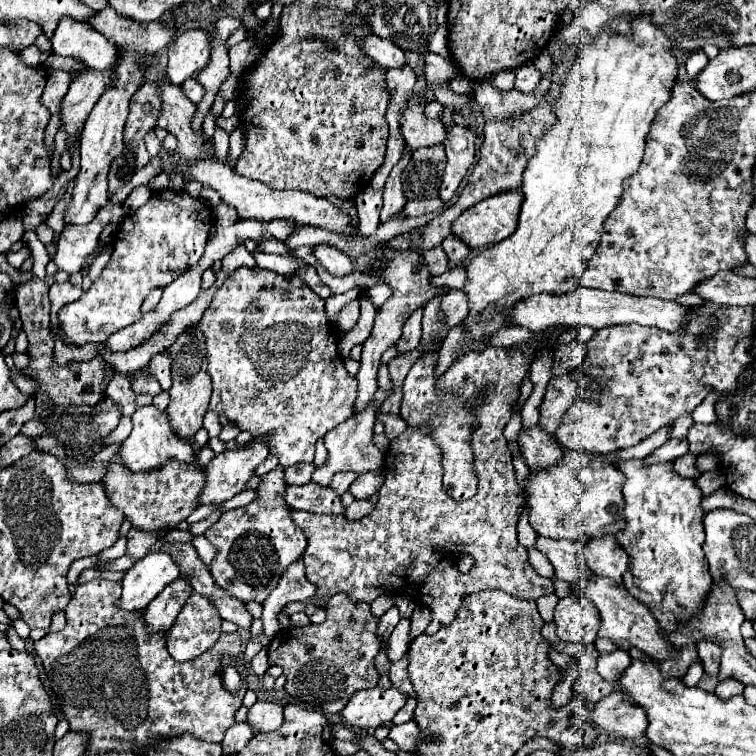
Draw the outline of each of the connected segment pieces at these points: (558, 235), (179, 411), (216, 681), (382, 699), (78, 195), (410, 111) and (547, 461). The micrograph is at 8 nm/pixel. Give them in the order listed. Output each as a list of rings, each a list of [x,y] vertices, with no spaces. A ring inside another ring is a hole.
[[[650,16],[634,18],[628,34],[618,32],[606,22],[592,42],[580,46],[576,62],[554,102],[556,124],[536,140],[536,152],[524,170],[524,204],[516,232],[506,240],[480,250],[466,268],[466,284],[460,290],[468,296],[468,316],[464,318],[462,328],[470,334],[470,340],[458,348],[456,360],[462,354],[486,350],[490,346],[490,336],[510,324],[508,316],[502,316],[500,312],[496,312],[490,322],[484,322],[482,312],[490,304],[498,310],[510,310],[516,302],[526,300],[532,294],[566,294],[578,286],[588,258],[598,248],[602,224],[622,198],[624,178],[634,176],[640,166],[650,124],[656,110],[668,102],[676,74],[678,62],[672,52],[672,42]]]
[[[190,326],[168,348],[168,354],[172,358],[172,388],[170,388],[170,406],[166,412],[176,434],[180,434],[180,438],[192,438],[202,428],[202,418],[208,410],[208,400],[212,394],[212,382],[206,372],[208,360],[206,360],[204,332],[198,326]]]
[[[92,580],[92,582],[86,582],[86,584],[80,584],[74,588],[72,592],[72,598],[66,606],[66,628],[62,632],[54,632],[54,634],[48,634],[46,638],[34,642],[34,650],[36,654],[40,656],[44,668],[46,668],[46,676],[50,678],[50,684],[54,686],[54,692],[58,692],[58,698],[64,700],[62,702],[62,712],[64,712],[64,718],[70,722],[70,728],[72,730],[88,730],[90,732],[90,748],[86,754],[102,754],[102,752],[142,752],[144,746],[148,746],[148,742],[152,740],[152,736],[156,734],[184,734],[184,732],[190,732],[194,734],[196,738],[204,740],[204,742],[222,742],[224,738],[224,732],[234,724],[234,714],[236,710],[242,706],[242,698],[248,690],[248,680],[244,676],[244,664],[240,660],[242,656],[242,642],[240,642],[240,636],[238,632],[234,634],[222,634],[218,638],[218,642],[208,650],[204,652],[202,656],[198,656],[196,660],[188,660],[188,662],[176,662],[170,654],[168,654],[168,648],[166,648],[166,640],[164,636],[166,634],[148,634],[144,630],[144,620],[142,620],[142,614],[132,614],[132,612],[126,612],[126,610],[120,610],[116,608],[116,598],[120,596],[120,582],[110,582],[110,580]],[[222,656],[230,656],[230,662],[228,666],[232,668],[238,668],[240,672],[240,678],[242,678],[242,686],[236,690],[236,692],[230,692],[224,682],[222,682],[222,672],[224,672],[224,666],[222,666]]]
[[[394,686],[360,690],[342,710],[342,718],[354,728],[378,728],[380,724],[390,722],[394,714],[406,704],[406,700],[408,696]]]
[[[124,58],[124,66],[120,66],[120,70],[112,70],[112,72],[116,76],[114,86],[94,106],[94,110],[88,116],[84,130],[82,130],[80,170],[74,178],[72,200],[64,212],[64,224],[88,224],[94,220],[96,212],[100,208],[104,208],[108,202],[108,172],[110,172],[114,158],[124,148],[122,132],[124,132],[124,124],[128,118],[128,104],[130,104],[132,94],[138,90],[140,82],[144,78],[140,74],[140,70],[136,70],[136,66],[132,66],[132,58]]]
[[[414,94],[400,118],[400,132],[404,136],[404,142],[414,150],[422,146],[442,144],[446,138],[446,128],[442,126],[442,122],[428,120],[424,116],[424,104],[426,102],[418,94]]]
[[[538,424],[532,428],[522,428],[518,434],[518,444],[526,464],[532,470],[552,466],[556,464],[556,460],[562,458],[562,448],[556,446],[556,440]]]

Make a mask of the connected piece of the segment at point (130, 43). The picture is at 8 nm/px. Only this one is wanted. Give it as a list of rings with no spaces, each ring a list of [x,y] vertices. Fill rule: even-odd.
[[[114,10],[96,12],[90,26],[100,30],[100,34],[106,38],[112,38],[112,42],[120,42],[124,50],[136,50],[136,54],[142,54],[142,58],[144,54],[156,54],[174,38],[174,26],[168,28],[158,22],[142,24],[132,18],[124,18]]]

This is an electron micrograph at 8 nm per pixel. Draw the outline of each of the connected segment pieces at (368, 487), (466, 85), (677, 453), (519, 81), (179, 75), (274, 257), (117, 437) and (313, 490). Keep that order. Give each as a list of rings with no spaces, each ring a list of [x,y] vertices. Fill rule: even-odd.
[[[374,470],[374,472],[368,472],[368,474],[360,474],[356,478],[356,482],[350,486],[350,492],[352,492],[352,496],[356,500],[366,500],[366,498],[374,496],[380,490],[382,482],[384,482],[384,478],[382,478],[380,470],[378,472]]]
[[[461,75],[449,82],[449,88],[456,94],[472,93],[473,87],[474,83]]]
[[[672,438],[664,444],[664,462],[672,462],[688,452],[688,440],[686,438]]]
[[[528,62],[524,66],[518,66],[516,68],[516,84],[514,84],[514,88],[520,90],[520,92],[534,90],[538,86],[538,82],[540,82],[540,76],[542,74],[538,72],[538,68],[534,68],[532,62]]]
[[[186,30],[182,36],[178,36],[170,46],[168,46],[168,80],[176,86],[182,86],[184,80],[192,78],[194,72],[202,70],[210,62],[210,42],[204,30]]]
[[[256,252],[256,264],[276,274],[294,274],[296,270],[302,268],[300,260],[294,260],[290,256],[280,256],[280,254],[266,254],[266,252]]]
[[[122,416],[122,418],[120,418],[120,426],[118,426],[118,430],[114,430],[114,432],[110,434],[110,438],[106,440],[106,444],[116,444],[116,442],[126,440],[128,434],[130,434],[130,430],[132,430],[132,422],[130,422],[130,418]]]
[[[308,482],[304,486],[286,486],[284,498],[292,510],[304,510],[312,514],[344,514],[340,496],[332,488]]]

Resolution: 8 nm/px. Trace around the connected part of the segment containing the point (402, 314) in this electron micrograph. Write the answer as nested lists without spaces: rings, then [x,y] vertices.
[[[378,244],[366,254],[360,254],[356,258],[350,256],[350,260],[358,272],[370,274],[370,276],[372,274],[382,276],[384,282],[392,288],[392,296],[382,304],[382,308],[376,314],[370,338],[362,344],[364,350],[362,350],[362,358],[360,358],[360,370],[356,374],[356,380],[358,380],[356,410],[362,410],[368,404],[368,398],[372,398],[372,394],[378,390],[376,372],[380,366],[382,352],[386,352],[390,346],[394,346],[396,340],[402,336],[402,326],[406,324],[410,314],[416,312],[418,308],[422,308],[424,304],[428,304],[428,300],[432,300],[434,296],[444,294],[444,290],[430,284],[430,272],[428,272],[428,266],[426,266],[422,254],[412,252],[412,250],[392,250],[392,248],[386,248],[384,244]]]

